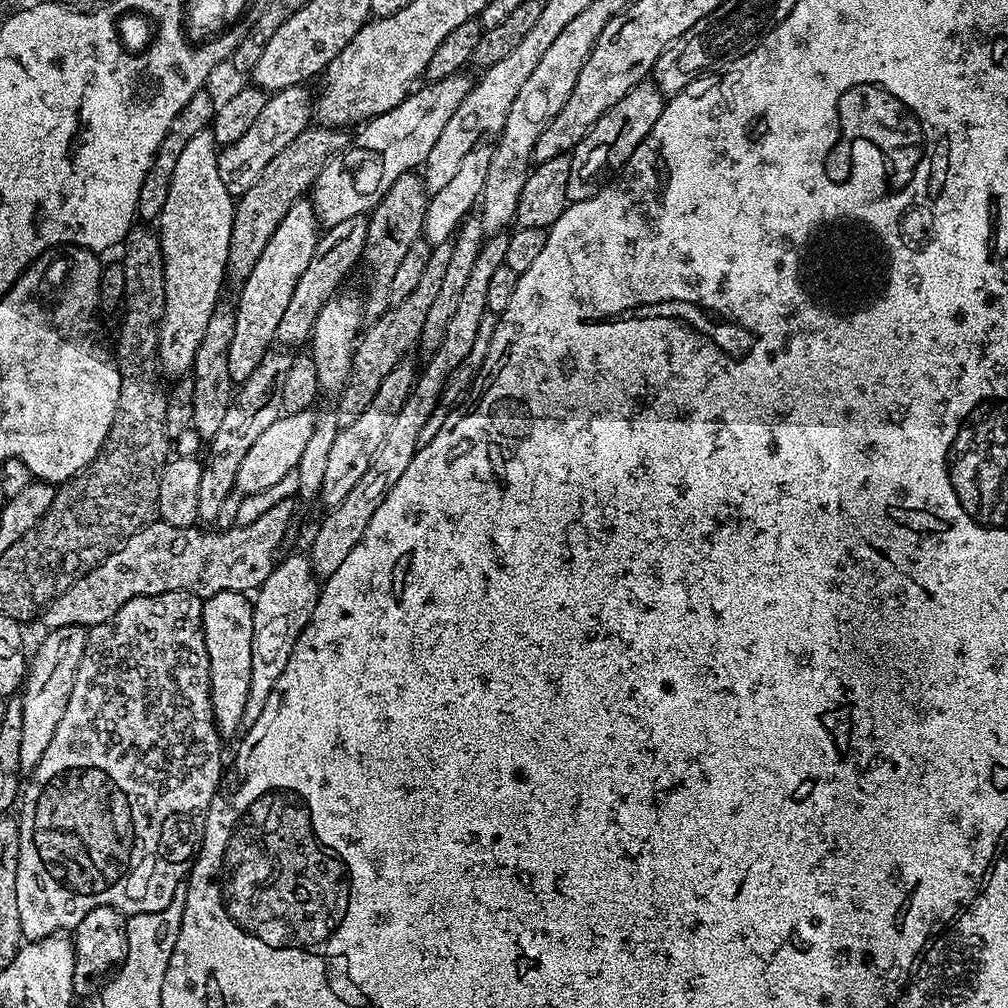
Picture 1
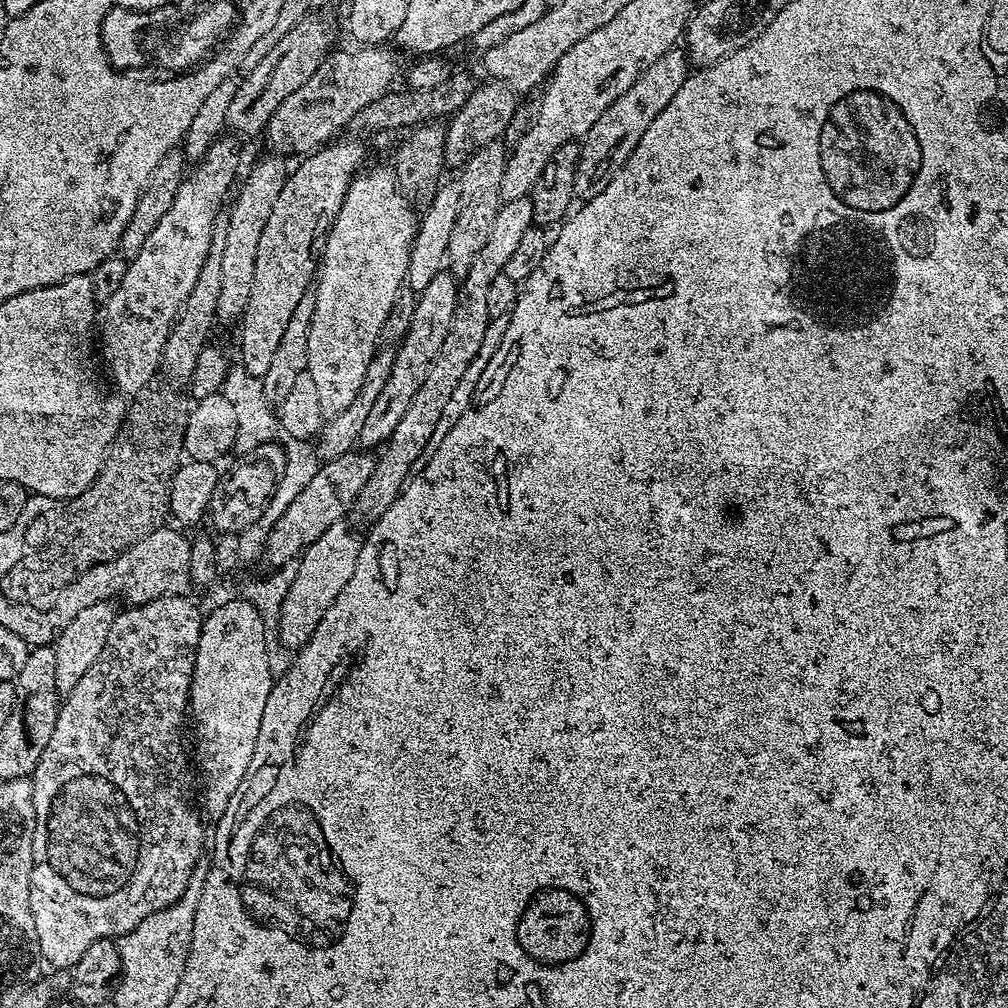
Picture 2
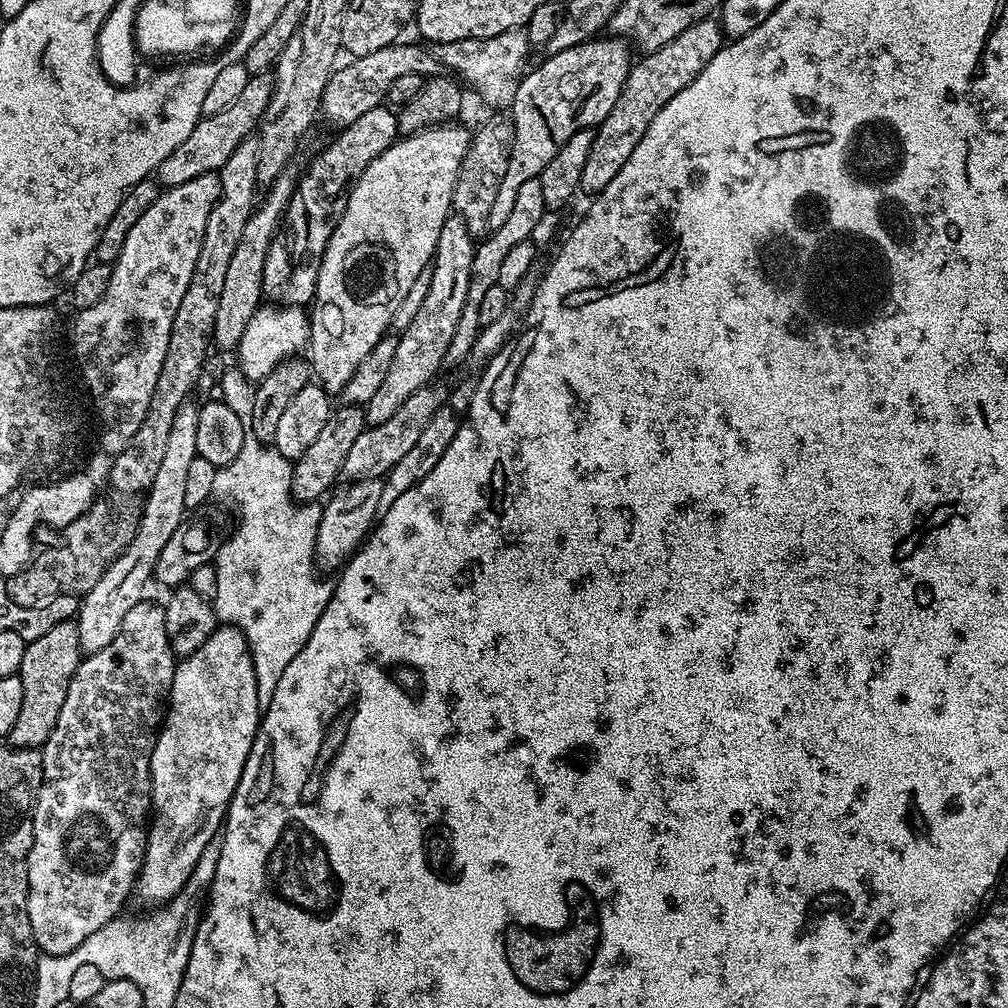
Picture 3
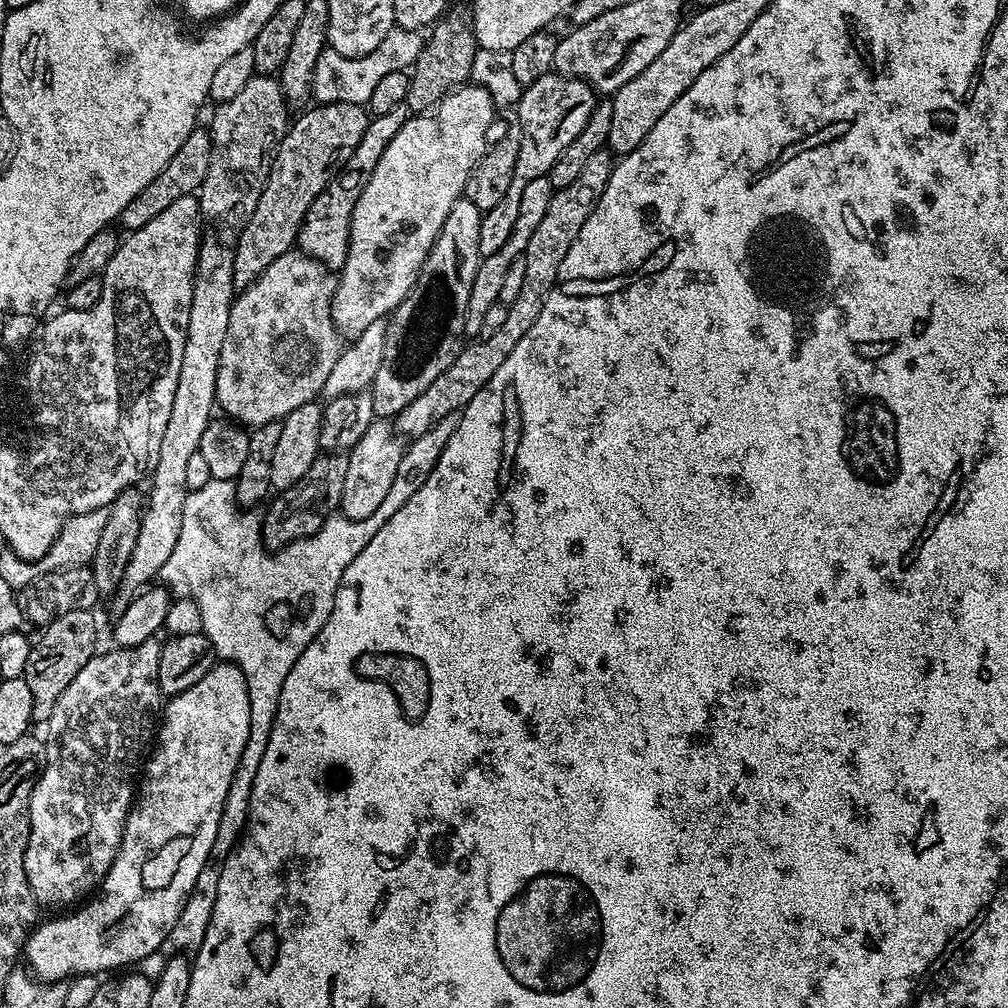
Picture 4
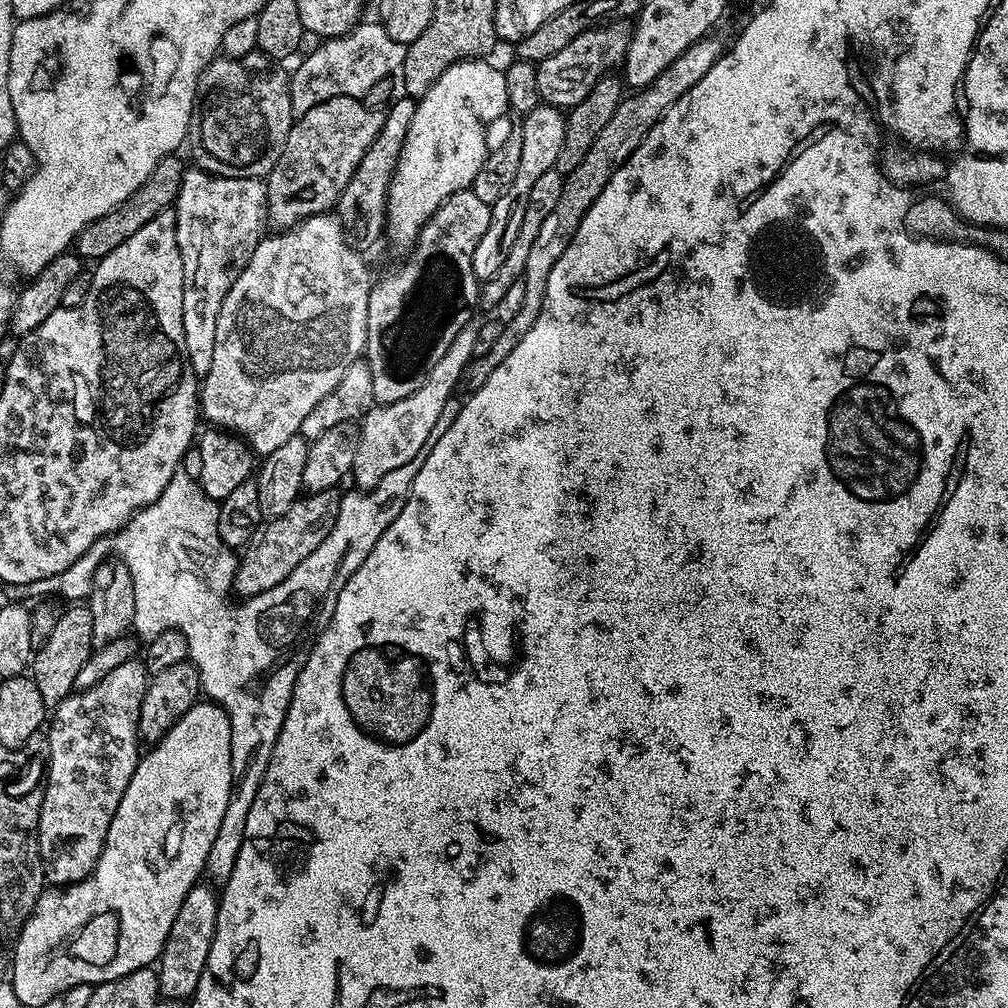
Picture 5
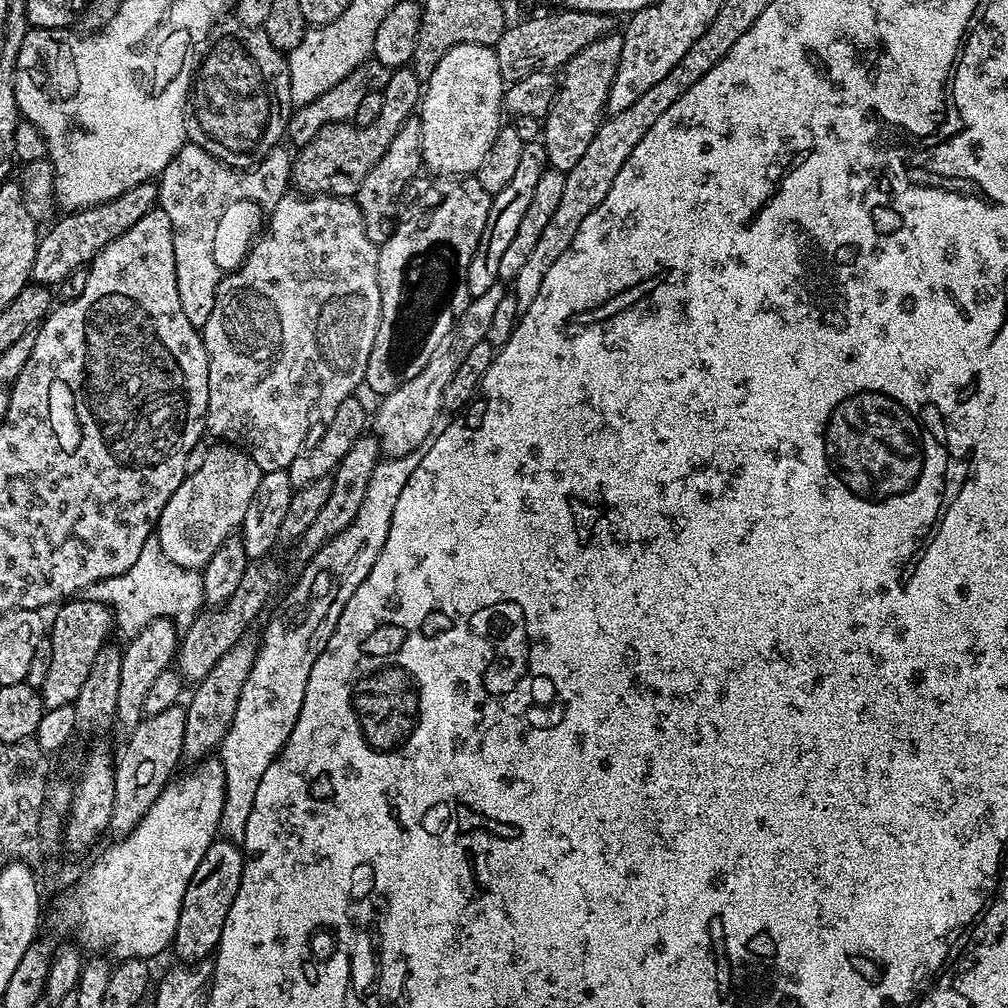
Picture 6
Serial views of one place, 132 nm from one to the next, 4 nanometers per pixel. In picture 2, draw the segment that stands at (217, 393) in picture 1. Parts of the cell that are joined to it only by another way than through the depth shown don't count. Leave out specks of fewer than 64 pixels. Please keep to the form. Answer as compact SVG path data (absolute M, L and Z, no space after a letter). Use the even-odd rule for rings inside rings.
M267 155L249 170L248 177L246 172L239 181L231 201L233 204L228 212L228 221L223 225L226 238L222 246L222 287L218 289L216 303L216 320L219 323L228 324L231 320L236 322L243 317L246 302L250 302L250 289L254 287L254 262L258 262L258 242L262 239L266 218L270 218L274 211L274 202L278 202L278 194L282 194L282 186L288 180L289 165L284 165L279 155Z

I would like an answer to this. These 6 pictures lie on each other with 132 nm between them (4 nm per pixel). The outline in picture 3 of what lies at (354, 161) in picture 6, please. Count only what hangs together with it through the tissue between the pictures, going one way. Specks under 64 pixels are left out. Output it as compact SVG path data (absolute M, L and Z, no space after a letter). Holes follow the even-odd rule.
M284 171L273 184L267 185L265 194L256 206L252 216L246 222L246 230L242 230L242 238L238 242L238 250L234 250L230 257L230 266L226 270L226 279L222 286L222 295L218 297L218 311L214 313L214 330L212 331L212 344L220 348L239 349L242 334L246 334L246 326L250 326L250 318L254 318L256 309L261 307L264 293L264 267L266 266L266 254L270 250L272 240L279 232L284 218L284 212L288 209L290 198L296 189L297 177L291 176L291 171Z

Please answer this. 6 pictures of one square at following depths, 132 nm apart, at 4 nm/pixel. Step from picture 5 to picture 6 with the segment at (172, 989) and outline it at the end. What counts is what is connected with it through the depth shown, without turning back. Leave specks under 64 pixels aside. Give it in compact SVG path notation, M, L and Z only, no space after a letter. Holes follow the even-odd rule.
M217 838L202 854L190 886L182 898L182 910L178 914L178 930L174 934L171 947L176 948L177 956L186 964L201 963L209 959L222 938L222 926L228 917L230 906L238 894L238 886L244 869L243 851L227 838Z

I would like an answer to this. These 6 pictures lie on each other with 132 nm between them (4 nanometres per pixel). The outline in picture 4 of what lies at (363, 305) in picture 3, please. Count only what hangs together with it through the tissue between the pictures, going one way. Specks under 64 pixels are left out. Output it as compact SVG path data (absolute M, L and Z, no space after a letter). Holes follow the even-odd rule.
M461 86L451 92L449 96L443 96L427 112L409 115L407 122L402 126L402 130L398 130L398 134L394 134L394 142L390 142L390 146L386 146L386 151L382 153L382 158L378 158L378 166L374 166L374 174L370 174L370 178L354 206L354 214L350 222L350 246L346 254L346 262L338 273L336 293L332 295L332 320L336 324L341 337L354 338L358 334L362 334L362 330L366 330L366 326L370 326L370 322L384 320L389 314L395 312L396 307L404 301L406 294L412 289L414 282L420 276L422 266L450 214L450 206L454 206L454 202L462 199L464 187L470 178L470 174L476 169L477 162L482 159L484 153L490 147L489 141L487 139L484 141L484 135L492 128L492 112L494 113L494 105L490 94L486 94L486 90L475 86Z

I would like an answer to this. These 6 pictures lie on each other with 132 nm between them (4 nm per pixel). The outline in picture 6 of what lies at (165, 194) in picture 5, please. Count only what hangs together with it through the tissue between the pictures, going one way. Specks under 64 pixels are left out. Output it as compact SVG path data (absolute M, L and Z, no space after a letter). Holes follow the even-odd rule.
M149 182L126 190L126 194L118 194L118 198L110 202L102 202L89 208L77 208L64 214L64 217L61 215L51 225L53 228L37 239L32 280L45 286L60 285L74 270L91 265L92 259L106 246L110 246L114 238L126 234L126 230L130 230L134 222L139 222L157 204L157 185Z

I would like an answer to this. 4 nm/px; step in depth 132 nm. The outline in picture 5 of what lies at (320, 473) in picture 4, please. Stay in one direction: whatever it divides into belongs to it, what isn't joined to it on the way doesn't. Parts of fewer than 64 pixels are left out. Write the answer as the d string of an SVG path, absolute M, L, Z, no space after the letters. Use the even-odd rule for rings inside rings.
M335 488L321 492L309 492L301 495L286 514L268 520L262 531L253 536L250 543L243 549L238 560L238 571L234 581L234 592L237 597L257 596L266 590L274 590L302 562L302 558L310 558L318 546L334 530L334 522L338 518L338 506L341 493Z

